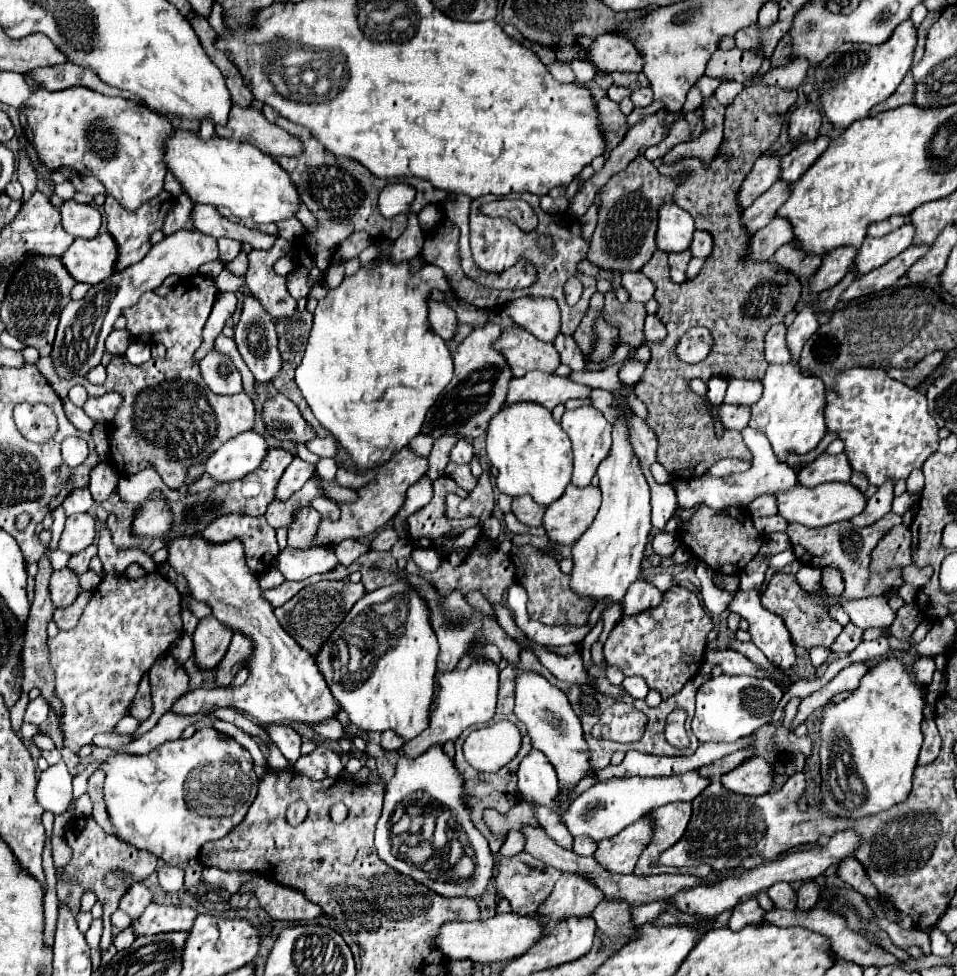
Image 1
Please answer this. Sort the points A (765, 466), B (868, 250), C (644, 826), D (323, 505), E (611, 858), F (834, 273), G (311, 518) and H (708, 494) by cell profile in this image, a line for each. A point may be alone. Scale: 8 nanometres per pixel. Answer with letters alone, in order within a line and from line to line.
A H
B
C E
D
F
G

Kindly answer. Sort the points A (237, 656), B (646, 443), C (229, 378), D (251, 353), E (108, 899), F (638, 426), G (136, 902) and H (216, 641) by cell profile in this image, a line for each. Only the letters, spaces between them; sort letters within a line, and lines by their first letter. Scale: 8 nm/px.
A
B F
C
D
E
G
H

